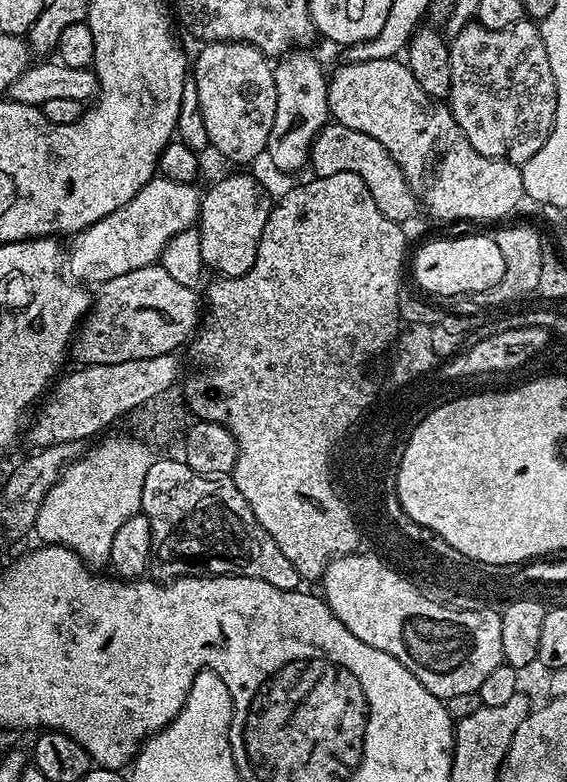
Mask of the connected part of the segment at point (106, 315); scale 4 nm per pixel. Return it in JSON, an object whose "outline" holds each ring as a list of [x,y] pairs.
{"outline":[[[159,262],[155,264],[150,264],[142,266],[141,269],[131,270],[131,272],[126,274],[121,274],[118,278],[110,278],[99,285],[98,291],[100,293],[95,293],[94,299],[92,301],[91,308],[88,309],[87,316],[84,317],[80,322],[79,328],[76,330],[75,337],[70,345],[71,355],[77,356],[80,359],[79,363],[81,365],[87,366],[90,364],[117,364],[118,362],[138,362],[142,358],[158,358],[159,356],[171,356],[177,350],[189,343],[191,341],[201,319],[202,319],[202,300],[200,300],[196,295],[198,295],[197,289],[187,288],[182,286],[182,282],[178,282],[178,278],[170,278],[170,274],[166,274],[166,270],[161,266]]]}

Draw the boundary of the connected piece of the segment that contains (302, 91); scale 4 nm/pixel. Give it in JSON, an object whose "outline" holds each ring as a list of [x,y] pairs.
{"outline":[[[292,50],[279,57],[274,64],[274,82],[276,83],[276,109],[274,110],[274,126],[270,126],[270,138],[266,152],[273,159],[279,170],[291,174],[298,173],[300,167],[309,163],[314,138],[329,123],[328,111],[328,76],[324,68],[308,52]]]}

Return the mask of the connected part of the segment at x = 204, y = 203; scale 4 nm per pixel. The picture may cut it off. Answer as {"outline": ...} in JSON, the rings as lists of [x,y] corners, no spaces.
{"outline":[[[244,170],[224,176],[201,195],[198,231],[202,242],[202,258],[209,269],[221,277],[241,276],[254,266],[266,218],[270,218],[274,200],[255,177]]]}

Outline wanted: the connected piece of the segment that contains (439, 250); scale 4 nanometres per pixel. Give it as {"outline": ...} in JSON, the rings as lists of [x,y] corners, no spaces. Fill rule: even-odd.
{"outline":[[[491,235],[487,236],[452,236],[449,240],[432,240],[424,244],[416,252],[416,257],[411,257],[410,272],[416,275],[416,284],[425,288],[432,296],[472,296],[475,297],[482,291],[488,291],[502,282],[506,270],[501,250],[495,244]]]}

